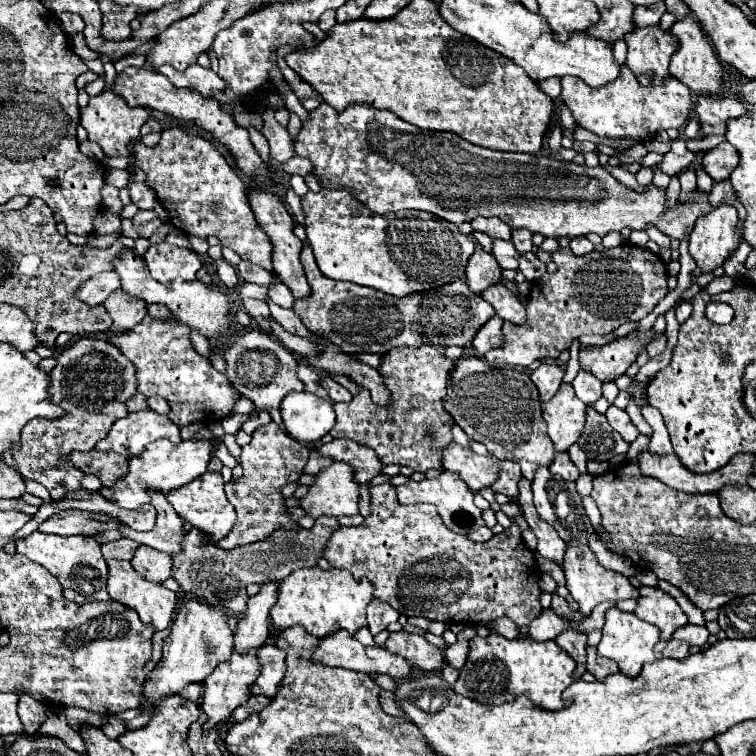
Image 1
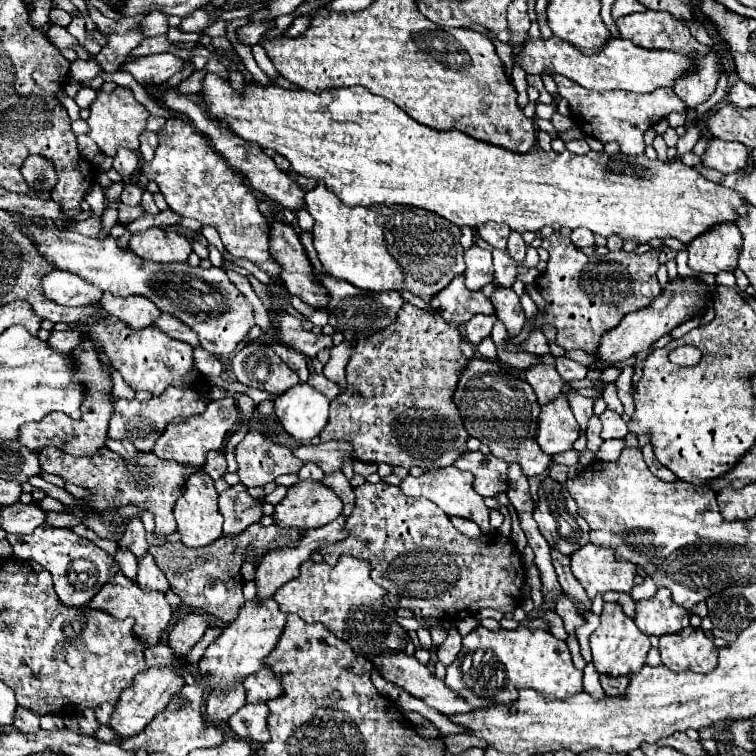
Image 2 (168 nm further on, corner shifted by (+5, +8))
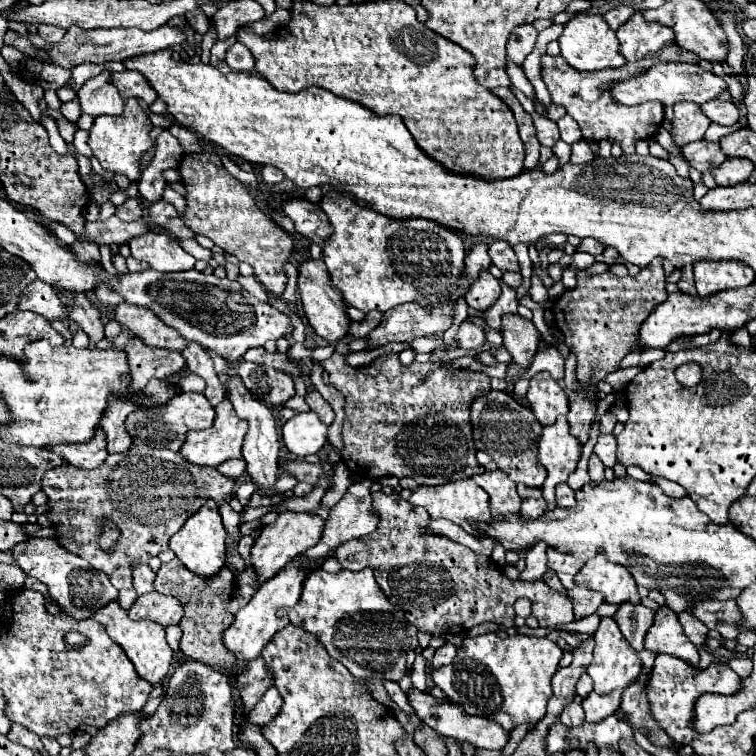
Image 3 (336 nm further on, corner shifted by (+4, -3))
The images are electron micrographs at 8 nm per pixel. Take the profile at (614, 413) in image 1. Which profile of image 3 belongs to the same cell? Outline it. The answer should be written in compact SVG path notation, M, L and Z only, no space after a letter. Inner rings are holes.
M599 435L599 441L593 449L597 453L597 457L603 461L605 467L613 467L617 463L617 455L615 455L615 435Z

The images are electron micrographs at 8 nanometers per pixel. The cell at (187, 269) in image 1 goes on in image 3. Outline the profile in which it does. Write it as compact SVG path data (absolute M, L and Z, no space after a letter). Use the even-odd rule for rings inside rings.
M149 231L129 241L131 255L137 261L149 263L155 271L187 271L193 269L195 257L191 257L175 237L163 231Z

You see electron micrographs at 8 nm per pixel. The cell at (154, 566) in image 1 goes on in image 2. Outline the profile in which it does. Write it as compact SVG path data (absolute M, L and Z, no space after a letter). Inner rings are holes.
M148 554L138 562L138 578L136 578L138 586L142 590L156 590L156 592L168 592L170 584L168 580L162 576L160 568L154 564L154 558Z

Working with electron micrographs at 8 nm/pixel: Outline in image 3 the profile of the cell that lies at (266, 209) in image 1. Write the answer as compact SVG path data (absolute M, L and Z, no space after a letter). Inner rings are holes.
M307 259L307 261L303 261L299 265L297 287L299 287L299 295L301 295L305 317L307 317L309 325L315 329L315 333L321 335L323 339L327 339L329 343L335 343L341 337L345 337L347 329L349 329L349 317L345 313L345 301L343 301L341 293L335 287L331 287L327 267L325 267L325 263L321 259L319 261Z

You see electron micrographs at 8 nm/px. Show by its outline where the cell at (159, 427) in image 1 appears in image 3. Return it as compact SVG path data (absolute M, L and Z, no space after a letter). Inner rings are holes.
M179 393L163 407L135 411L127 417L125 427L137 447L151 447L151 449L171 449L179 451L185 441L185 433L191 429L209 429L215 417L215 409L201 393Z

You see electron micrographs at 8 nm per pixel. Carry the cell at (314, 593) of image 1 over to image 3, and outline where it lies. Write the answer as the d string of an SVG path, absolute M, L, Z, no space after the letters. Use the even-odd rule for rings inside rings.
M369 567L357 573L345 569L339 573L311 571L303 583L299 603L287 609L287 617L293 625L313 633L329 655L359 679L377 677L399 681L405 675L407 651L419 645L415 637L417 629L389 603Z

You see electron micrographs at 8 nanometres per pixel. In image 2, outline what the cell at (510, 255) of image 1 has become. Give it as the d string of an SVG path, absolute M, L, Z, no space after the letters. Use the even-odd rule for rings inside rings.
M496 248L492 250L492 256L494 256L494 284L496 288L512 288L516 276L518 276L518 270L516 270L516 262L508 256L508 252L498 252Z

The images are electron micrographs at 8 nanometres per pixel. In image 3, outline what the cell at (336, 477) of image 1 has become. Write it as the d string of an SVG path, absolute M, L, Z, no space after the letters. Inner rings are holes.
M283 511L279 513L277 521L271 525L265 525L251 549L251 563L255 567L255 571L259 573L261 581L271 579L273 575L277 575L293 557L297 557L299 553L303 553L305 549L317 545L317 541L321 539L325 527L325 519L321 519L315 513L297 513L297 511Z

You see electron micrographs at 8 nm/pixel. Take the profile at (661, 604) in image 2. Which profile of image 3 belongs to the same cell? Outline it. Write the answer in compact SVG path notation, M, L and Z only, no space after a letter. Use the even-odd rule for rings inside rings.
M667 605L657 609L651 631L647 631L645 635L645 649L653 651L655 655L659 653L675 655L679 659L689 661L691 665L699 663L697 647L689 641L677 615Z

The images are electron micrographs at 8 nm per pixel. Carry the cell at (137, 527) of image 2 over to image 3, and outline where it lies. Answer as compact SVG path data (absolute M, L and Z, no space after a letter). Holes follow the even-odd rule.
M135 563L133 569L133 587L137 591L137 595L145 595L149 591L155 591L153 589L153 579L155 579L155 573L151 571L151 567L147 563Z

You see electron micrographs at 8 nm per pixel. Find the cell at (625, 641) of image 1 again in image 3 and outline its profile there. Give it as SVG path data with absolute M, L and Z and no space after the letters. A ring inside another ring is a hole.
M603 617L599 623L599 629L595 631L595 651L593 651L593 661L587 667L587 673L591 675L595 683L595 691L599 695L611 693L613 689L625 689L641 673L641 659L637 651L627 643L627 639L623 639L623 633L619 631L613 617Z

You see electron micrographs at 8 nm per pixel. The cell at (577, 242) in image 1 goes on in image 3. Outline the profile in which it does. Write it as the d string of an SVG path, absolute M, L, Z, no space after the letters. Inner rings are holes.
M583 239L581 243L579 243L579 247L577 247L577 251L585 251L585 253L591 253L591 255L601 255L603 253L603 245L599 243L599 241L595 241L595 239Z

